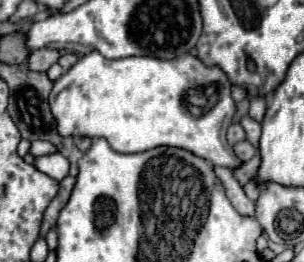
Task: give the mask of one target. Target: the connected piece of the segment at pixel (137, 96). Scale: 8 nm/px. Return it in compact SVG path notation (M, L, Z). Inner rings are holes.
M92 51L56 79L50 107L64 137L104 137L118 153L140 153L160 145L180 147L212 165L236 171L240 159L236 159L226 141L226 129L236 113L230 89L232 83L220 67L208 67L194 55L180 55L180 59L128 57L112 61ZM198 87L208 93L208 113L202 115L194 115L184 107L186 91Z

